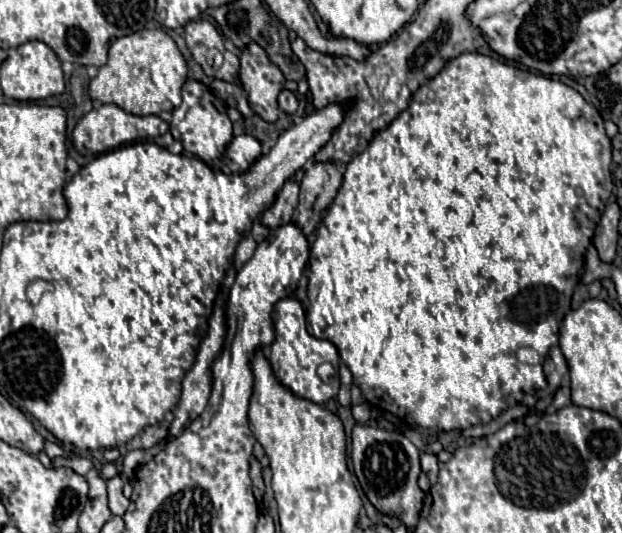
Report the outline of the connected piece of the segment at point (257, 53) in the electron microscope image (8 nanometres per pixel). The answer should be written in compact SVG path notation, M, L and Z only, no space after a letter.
M250 42L240 52L240 70L238 80L248 94L252 110L266 122L278 120L278 94L286 82L280 68L268 58L262 46Z

